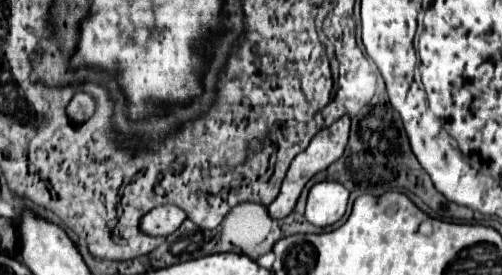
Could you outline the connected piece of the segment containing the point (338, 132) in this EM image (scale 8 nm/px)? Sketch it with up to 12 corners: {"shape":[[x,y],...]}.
{"shape":[[350,118],[318,132],[294,158],[278,198],[272,218],[294,210],[314,174],[344,154]]}

